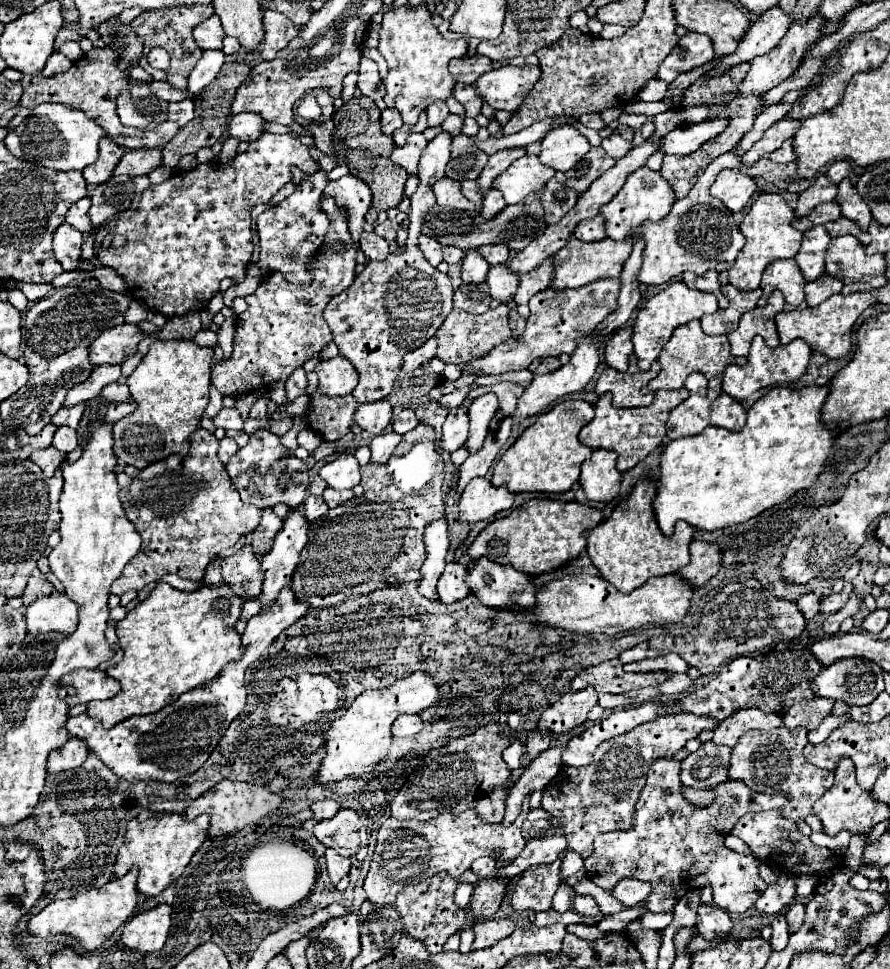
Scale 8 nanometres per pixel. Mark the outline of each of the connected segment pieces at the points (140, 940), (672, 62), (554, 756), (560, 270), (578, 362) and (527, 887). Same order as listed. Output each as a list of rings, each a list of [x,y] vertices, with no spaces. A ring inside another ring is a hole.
[[[160,904],[148,912],[140,912],[134,918],[130,918],[122,930],[122,944],[132,950],[140,952],[158,952],[162,950],[168,930],[170,930],[170,918],[172,908],[168,904]]]
[[[686,34],[680,38],[676,48],[664,58],[656,76],[670,84],[672,80],[676,80],[678,74],[704,66],[710,60],[714,60],[710,38],[704,34]]]
[[[554,746],[542,752],[536,760],[532,760],[532,764],[520,776],[520,780],[512,786],[512,792],[508,792],[508,800],[506,800],[506,814],[502,820],[504,826],[510,826],[516,820],[526,794],[546,788],[554,780],[554,776],[558,776],[562,766],[562,760],[560,760],[562,750],[564,746]]]
[[[570,236],[566,246],[562,250],[556,252],[554,260],[556,260],[556,278],[550,284],[550,288],[554,290],[564,290],[564,288],[576,288],[576,286],[584,286],[586,282],[598,280],[598,278],[618,278],[624,262],[628,260],[632,252],[632,242],[624,240],[624,242],[616,242],[610,238],[604,238],[600,242],[590,242],[584,244],[578,238]]]
[[[592,334],[582,338],[582,342],[578,344],[578,350],[570,356],[570,362],[566,366],[562,366],[560,370],[554,370],[554,372],[548,372],[544,376],[536,376],[530,386],[524,390],[524,394],[518,398],[518,404],[516,404],[516,410],[512,414],[514,422],[520,424],[522,420],[526,420],[528,416],[534,416],[534,414],[540,414],[542,410],[546,410],[550,404],[554,404],[560,396],[566,396],[566,394],[572,394],[572,392],[578,392],[582,390],[594,376],[596,372],[596,366],[598,366],[598,338],[594,338]]]
[[[556,860],[554,864],[548,866],[534,866],[526,870],[518,882],[516,888],[510,892],[510,906],[514,910],[550,910],[552,908],[552,896],[556,894],[560,886],[558,878],[560,862]]]

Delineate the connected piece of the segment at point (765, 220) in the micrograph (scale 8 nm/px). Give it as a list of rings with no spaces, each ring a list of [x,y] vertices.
[[[760,194],[756,198],[750,212],[744,216],[744,220],[740,224],[740,232],[744,234],[746,244],[738,252],[732,268],[728,270],[732,286],[736,286],[738,290],[756,290],[760,286],[762,272],[766,270],[768,264],[772,264],[774,260],[794,258],[798,254],[802,232],[792,228],[790,222],[794,218],[796,218],[794,210],[786,204],[786,200],[780,194]]]

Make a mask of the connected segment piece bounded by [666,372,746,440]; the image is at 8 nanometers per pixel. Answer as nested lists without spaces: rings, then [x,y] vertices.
[[[700,372],[690,374],[684,382],[684,388],[690,390],[690,398],[686,402],[678,404],[670,412],[670,418],[668,418],[668,424],[666,424],[670,440],[682,438],[682,436],[694,436],[694,434],[702,432],[706,426],[720,426],[720,428],[734,430],[734,432],[740,432],[744,428],[746,410],[742,408],[742,404],[736,402],[734,398],[730,398],[728,394],[720,394],[716,400],[708,400],[706,398],[706,376],[704,374],[700,374]]]

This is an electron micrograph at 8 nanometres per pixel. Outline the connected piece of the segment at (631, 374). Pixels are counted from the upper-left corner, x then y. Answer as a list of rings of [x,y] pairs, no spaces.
[[[630,356],[630,368],[626,372],[618,372],[614,368],[606,368],[598,382],[596,382],[596,394],[602,396],[610,392],[612,404],[618,408],[640,408],[640,406],[650,406],[654,400],[654,394],[642,394],[640,390],[656,378],[660,372],[660,362],[656,360],[654,366],[648,372],[642,372],[636,364],[636,356]]]

